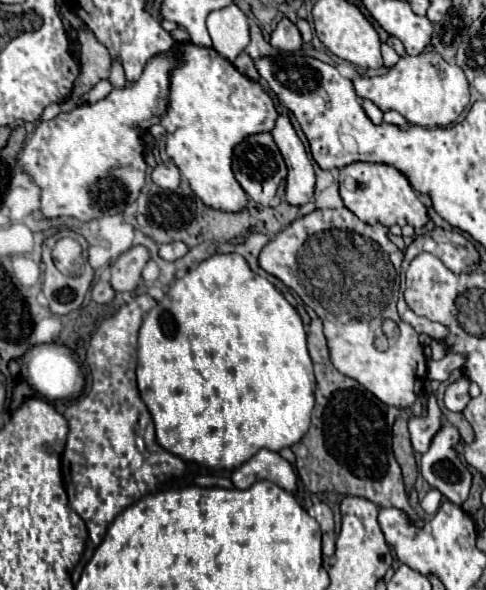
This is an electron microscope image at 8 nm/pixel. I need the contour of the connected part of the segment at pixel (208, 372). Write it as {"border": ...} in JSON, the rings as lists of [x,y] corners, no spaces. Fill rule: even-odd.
{"border":[[[215,254],[203,260],[195,270],[187,272],[183,278],[175,280],[169,286],[165,298],[157,302],[157,306],[149,310],[149,314],[145,314],[137,342],[137,386],[141,392],[141,400],[147,404],[153,416],[157,442],[171,454],[183,460],[199,462],[213,470],[235,470],[243,462],[247,462],[251,454],[257,454],[261,448],[279,452],[281,448],[299,442],[303,434],[309,430],[311,412],[315,404],[315,374],[313,374],[313,364],[311,364],[309,350],[307,350],[307,336],[305,336],[303,320],[299,312],[285,300],[285,296],[267,278],[255,274],[249,268],[247,260],[241,254]]]}

